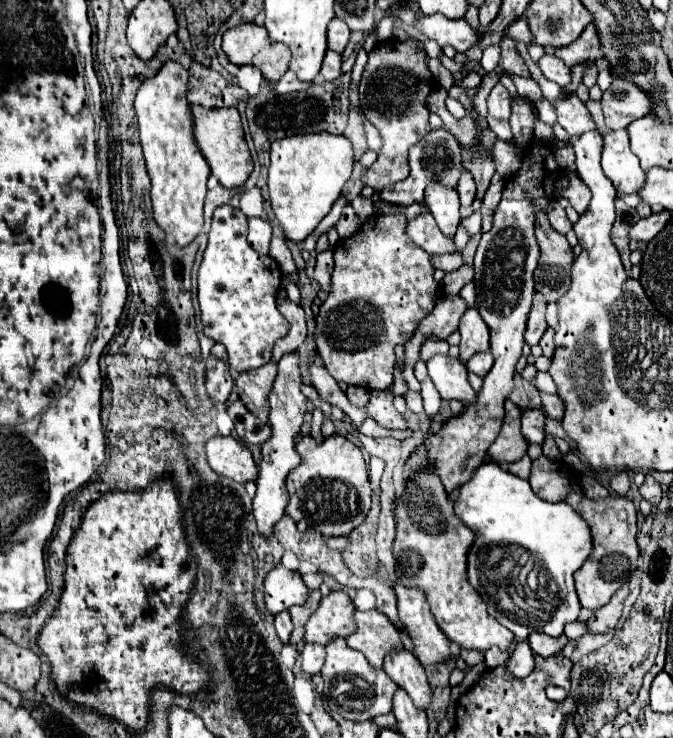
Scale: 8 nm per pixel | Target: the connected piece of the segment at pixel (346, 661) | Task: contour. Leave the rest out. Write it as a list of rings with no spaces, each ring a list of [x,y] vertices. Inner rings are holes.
[[[336,638],[330,644],[326,644],[326,662],[322,666],[322,678],[324,678],[324,700],[326,706],[338,714],[342,714],[348,720],[354,722],[366,722],[372,720],[378,714],[388,714],[392,710],[392,696],[398,690],[398,686],[386,676],[384,670],[372,668],[366,660],[366,656],[358,650],[352,650],[344,638]],[[348,680],[348,698],[332,696],[336,694],[336,688],[342,688],[342,682]],[[346,704],[346,706],[342,706]]]

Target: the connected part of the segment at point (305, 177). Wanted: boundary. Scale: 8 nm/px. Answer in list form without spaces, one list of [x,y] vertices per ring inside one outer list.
[[[328,132],[298,134],[276,140],[270,150],[270,204],[282,226],[286,240],[298,243],[316,230],[320,220],[332,210],[352,174],[354,152],[346,136]]]

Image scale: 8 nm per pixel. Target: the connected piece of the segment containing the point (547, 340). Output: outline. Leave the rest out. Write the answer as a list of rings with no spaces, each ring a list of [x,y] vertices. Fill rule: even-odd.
[[[548,328],[548,330],[544,332],[544,336],[542,336],[542,340],[540,340],[540,346],[542,346],[542,350],[544,350],[544,356],[546,356],[546,358],[552,358],[552,354],[554,354],[554,330],[552,330],[552,328]]]

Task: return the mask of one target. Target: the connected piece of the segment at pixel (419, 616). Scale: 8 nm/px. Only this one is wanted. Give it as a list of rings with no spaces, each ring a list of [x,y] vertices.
[[[398,578],[394,582],[394,590],[398,596],[400,620],[404,622],[406,632],[416,646],[416,658],[420,660],[420,664],[428,666],[450,660],[452,650],[448,646],[448,638],[434,622],[426,594],[420,588],[404,586]]]

